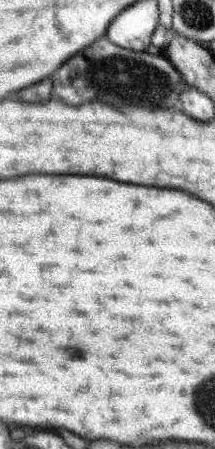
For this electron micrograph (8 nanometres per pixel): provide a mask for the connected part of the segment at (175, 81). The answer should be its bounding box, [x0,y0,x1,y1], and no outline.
[49,35,186,108]

